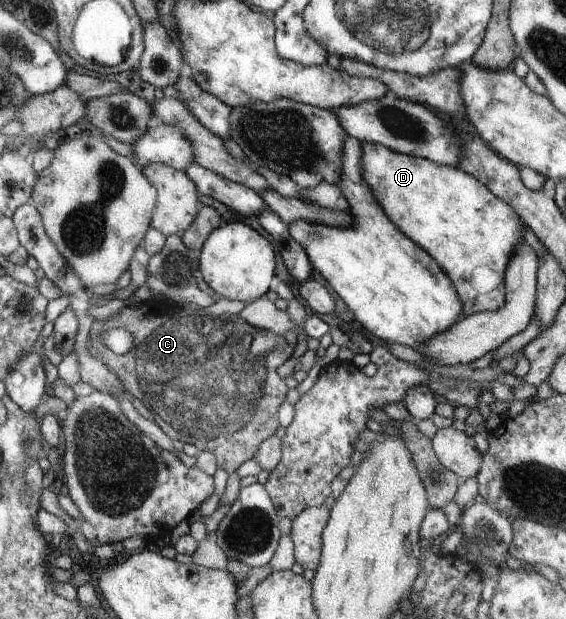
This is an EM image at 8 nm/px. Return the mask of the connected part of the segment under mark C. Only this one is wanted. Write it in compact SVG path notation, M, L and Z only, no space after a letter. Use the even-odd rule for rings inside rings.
M149 300L141 304L125 306L121 313L113 315L111 319L106 322L96 322L90 329L90 336L88 341L89 353L95 357L96 360L105 364L108 369L113 372L122 383L123 391L131 398L136 397L147 407L149 411L155 413L155 422L159 427L175 441L183 442L183 451L188 456L197 457L199 451L211 452L216 457L216 462L219 469L225 469L229 474L236 471L236 469L245 461L253 459L257 455L260 447L266 439L272 438L275 431L281 431L281 407L285 407L287 401L287 391L289 391L289 379L285 375L293 374L294 366L297 359L293 358L295 346L289 343L289 339L285 339L284 334L277 334L275 332L263 331L257 329L252 324L248 324L239 314L222 314L221 317L211 317L211 315L199 315L199 313L187 313L187 309L183 313L171 313L165 317L163 307L157 305L157 301ZM109 328L123 328L126 329L133 337L133 349L126 354L117 355L113 353L103 342L102 333Z

